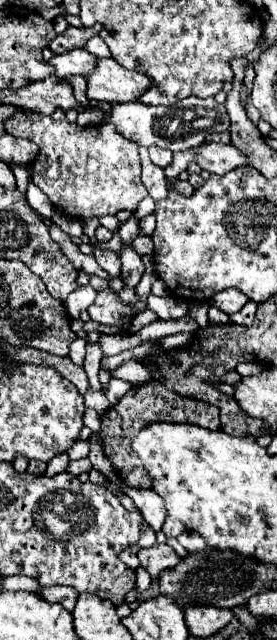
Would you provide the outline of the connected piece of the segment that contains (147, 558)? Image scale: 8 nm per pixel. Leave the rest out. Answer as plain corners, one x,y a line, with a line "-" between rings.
154,544
152,548
140,550
138,558
140,566
152,576
152,580
158,580
166,568
174,568
180,562
180,556
168,544

